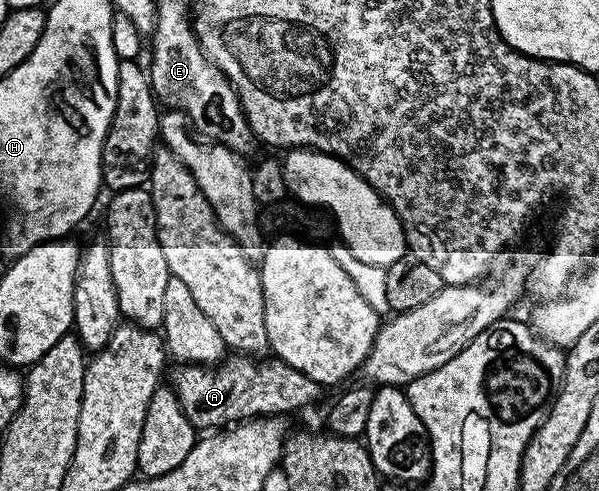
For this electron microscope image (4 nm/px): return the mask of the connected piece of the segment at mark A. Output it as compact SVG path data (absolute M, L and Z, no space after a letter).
M230 355L213 367L185 363L177 366L172 388L195 430L218 431L263 415L291 415L297 409L316 404L324 393L320 383L308 379L308 375L288 363L271 359L254 366L250 361L253 360L246 355Z

